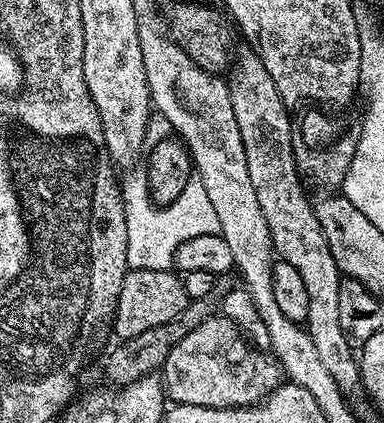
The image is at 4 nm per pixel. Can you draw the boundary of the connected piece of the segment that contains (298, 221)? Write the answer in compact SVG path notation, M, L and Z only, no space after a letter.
M241 44L235 50L235 68L227 74L229 91L231 92L231 108L235 108L235 121L239 123L239 136L243 136L243 152L247 152L247 173L251 176L251 185L255 188L255 197L259 199L259 208L263 208L263 220L267 220L267 228L271 232L274 255L280 261L291 264L291 268L299 271L299 277L307 288L307 316L303 326L311 336L311 344L315 344L315 353L323 363L323 368L331 375L331 380L341 390L346 399L354 400L361 396L361 363L349 337L343 332L343 324L339 324L339 288L343 275L331 256L331 248L327 244L327 236L323 236L323 228L313 211L314 203L309 202L305 190L301 187L302 175L297 173L295 156L293 155L293 122L290 107L279 96L279 88L275 88L275 80L271 80L271 72L263 64L263 60L254 52L252 46Z

